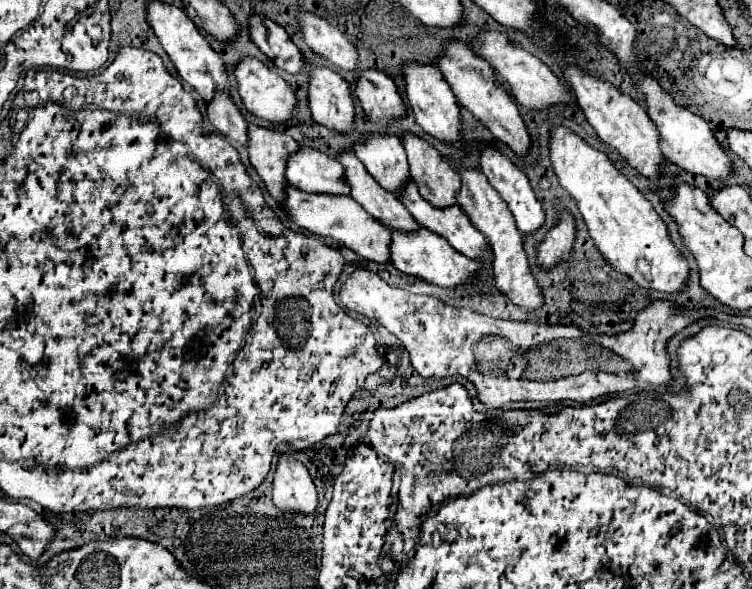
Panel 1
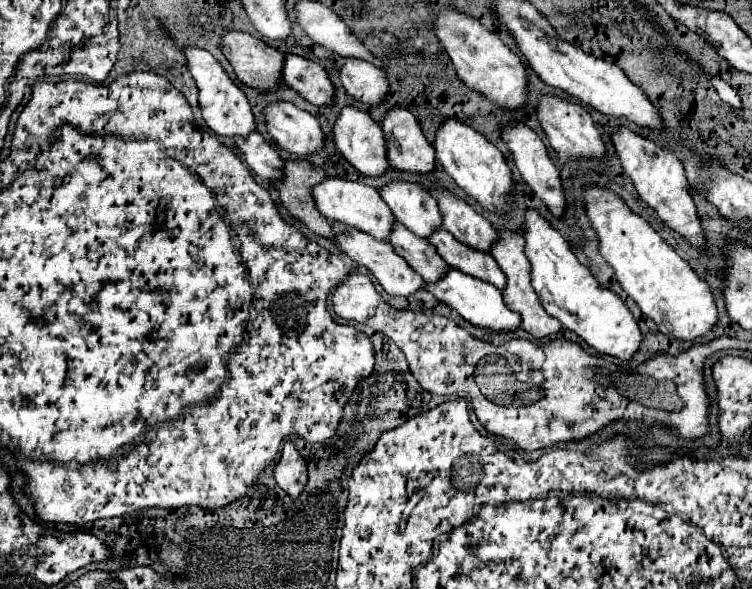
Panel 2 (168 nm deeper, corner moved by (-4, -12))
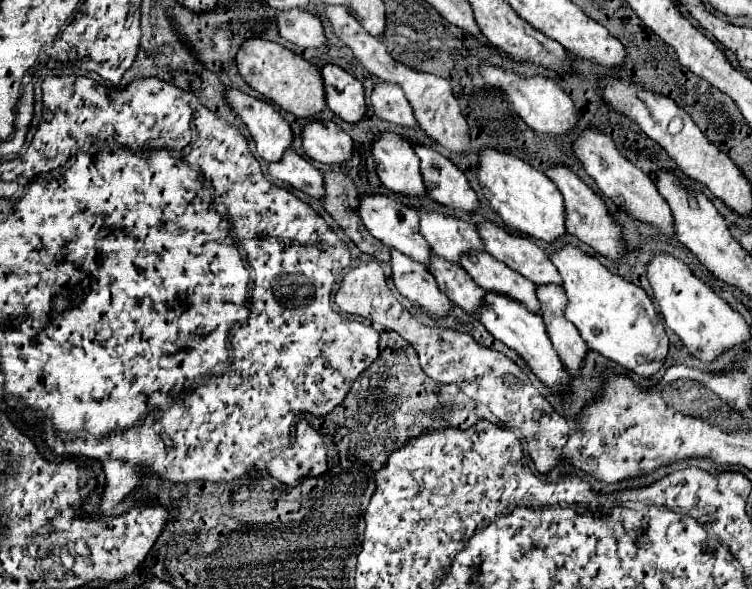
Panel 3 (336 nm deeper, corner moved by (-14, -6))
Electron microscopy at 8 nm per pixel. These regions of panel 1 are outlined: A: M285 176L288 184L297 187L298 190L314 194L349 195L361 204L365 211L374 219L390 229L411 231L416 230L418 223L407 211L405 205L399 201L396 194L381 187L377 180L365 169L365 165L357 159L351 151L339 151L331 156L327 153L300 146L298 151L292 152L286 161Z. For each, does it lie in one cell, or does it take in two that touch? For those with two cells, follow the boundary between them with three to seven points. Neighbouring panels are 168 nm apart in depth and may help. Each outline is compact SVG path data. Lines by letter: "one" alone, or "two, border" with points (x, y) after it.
A: two, border (334, 156), (342, 164), (350, 193)

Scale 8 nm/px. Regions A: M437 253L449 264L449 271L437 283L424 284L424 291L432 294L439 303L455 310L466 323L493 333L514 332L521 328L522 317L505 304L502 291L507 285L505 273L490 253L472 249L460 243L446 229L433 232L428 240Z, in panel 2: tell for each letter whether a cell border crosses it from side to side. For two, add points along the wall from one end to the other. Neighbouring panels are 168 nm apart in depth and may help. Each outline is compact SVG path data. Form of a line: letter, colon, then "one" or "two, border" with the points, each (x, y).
A: two, border (450, 268), (456, 268), (482, 281), (490, 282), (501, 291)

